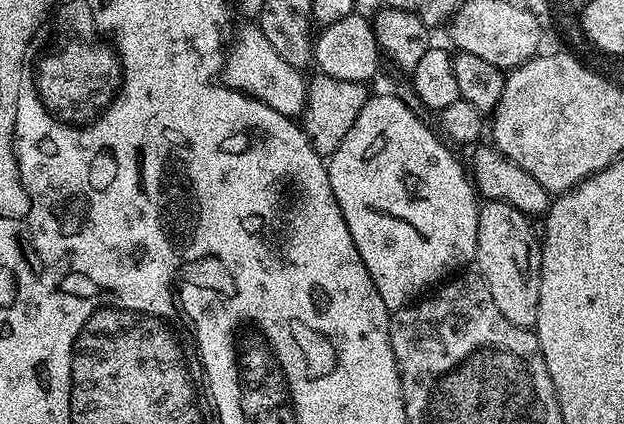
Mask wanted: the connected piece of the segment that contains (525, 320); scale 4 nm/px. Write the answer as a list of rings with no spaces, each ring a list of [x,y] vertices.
[[[486,201],[477,211],[479,228],[477,229],[476,273],[484,282],[487,292],[491,292],[491,300],[495,300],[495,308],[511,320],[511,324],[533,328],[539,316],[539,284],[541,283],[541,248],[533,246],[533,230],[529,227],[530,219],[519,208],[513,208],[506,202]]]

